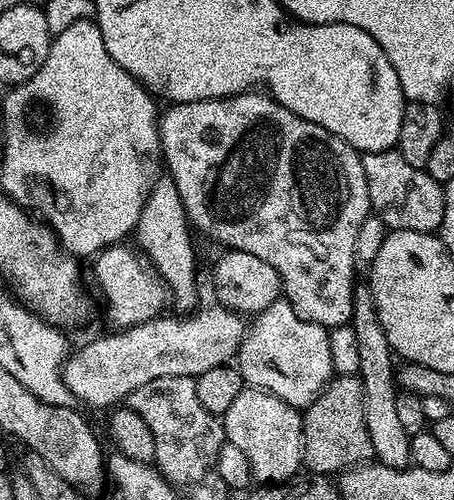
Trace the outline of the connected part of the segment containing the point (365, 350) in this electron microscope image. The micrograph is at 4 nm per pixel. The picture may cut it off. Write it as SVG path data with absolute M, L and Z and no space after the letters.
M356 286L349 326L357 333L358 352L361 353L357 375L363 381L365 425L369 429L369 437L375 450L374 458L386 467L406 467L411 463L411 436L405 433L397 413L397 363L385 337L385 329L377 317L375 298L370 286Z

